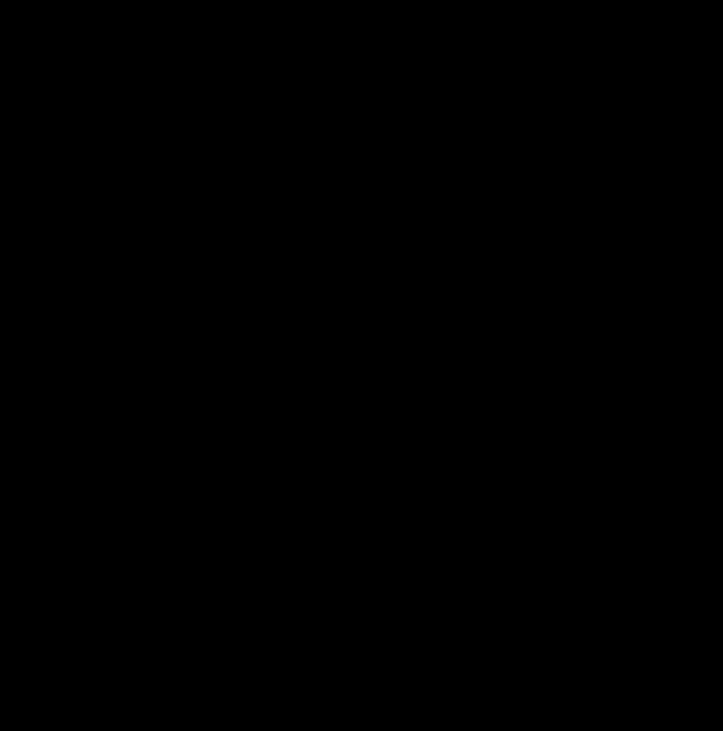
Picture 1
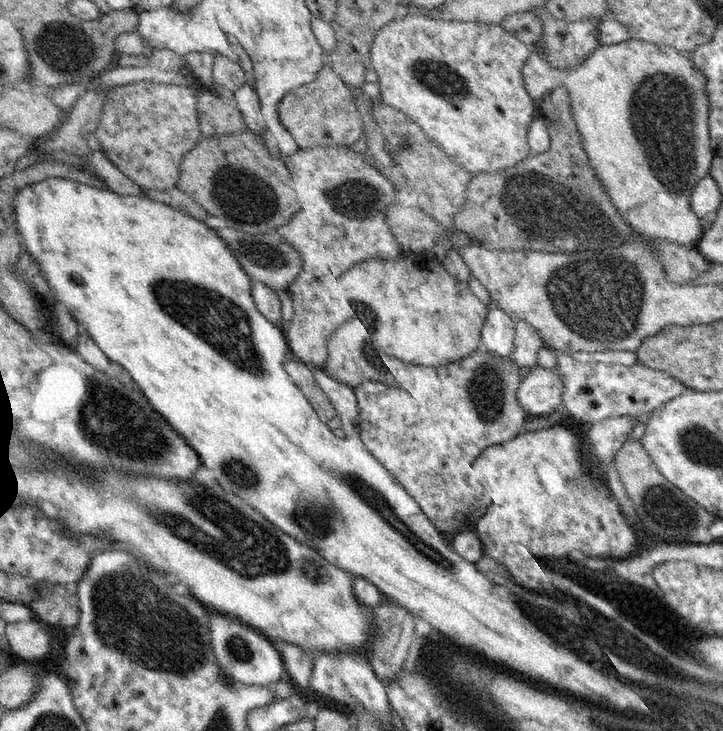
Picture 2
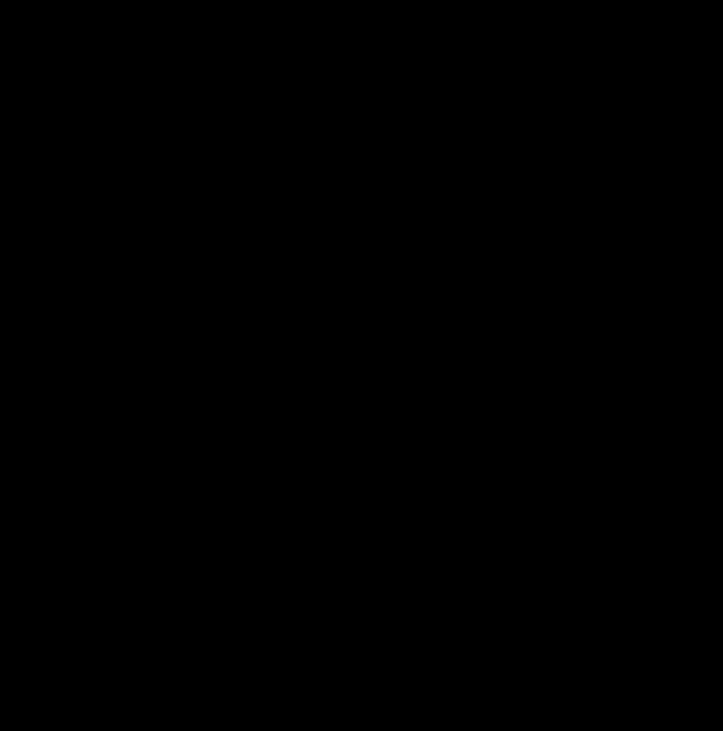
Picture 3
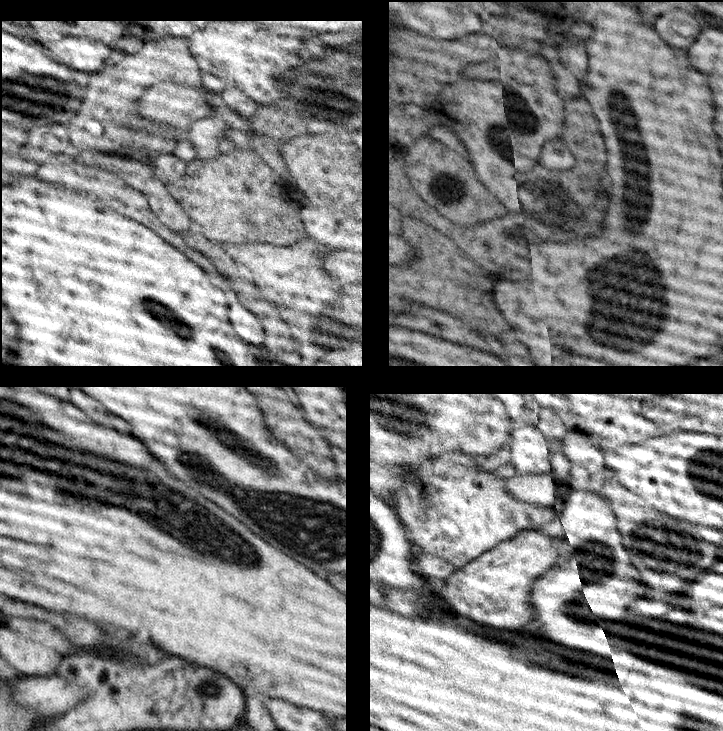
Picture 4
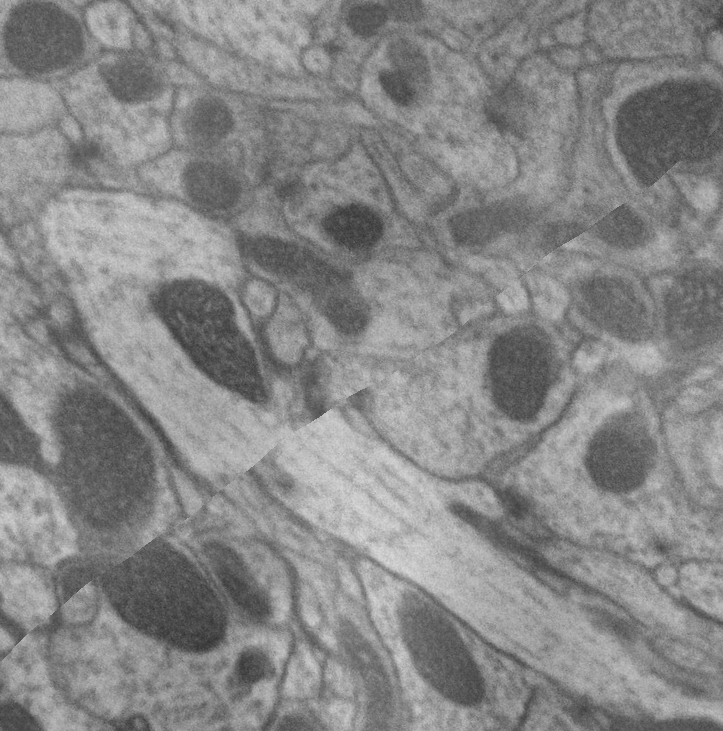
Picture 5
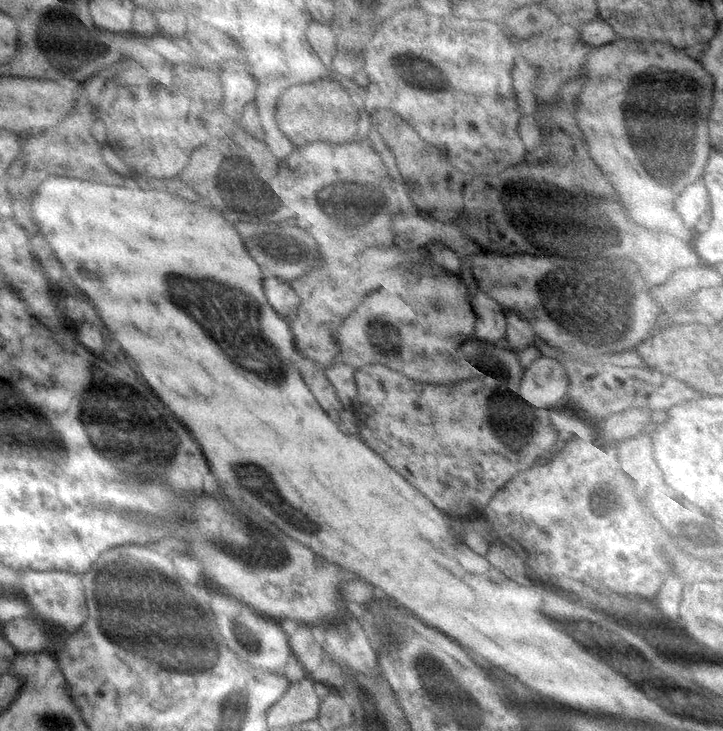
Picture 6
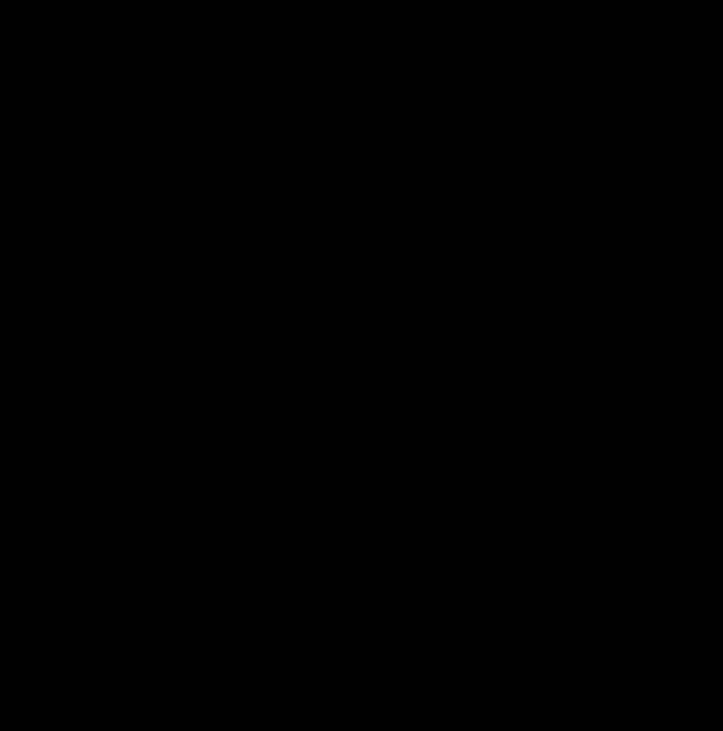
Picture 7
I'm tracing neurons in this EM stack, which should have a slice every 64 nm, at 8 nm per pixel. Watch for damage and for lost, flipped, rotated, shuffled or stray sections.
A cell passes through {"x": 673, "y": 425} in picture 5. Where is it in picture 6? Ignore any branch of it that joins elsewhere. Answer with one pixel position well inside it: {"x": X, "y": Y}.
{"x": 637, "y": 469}

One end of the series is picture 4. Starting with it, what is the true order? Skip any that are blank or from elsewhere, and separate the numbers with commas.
4, 2, 6, 5

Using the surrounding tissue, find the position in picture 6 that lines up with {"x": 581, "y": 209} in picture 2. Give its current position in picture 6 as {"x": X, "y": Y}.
{"x": 577, "y": 215}

